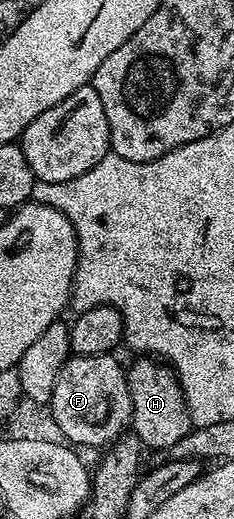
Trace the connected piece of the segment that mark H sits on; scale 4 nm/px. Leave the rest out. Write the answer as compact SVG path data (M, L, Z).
M153 356L135 357L134 363L129 363L126 371L128 392L132 400L130 426L132 432L142 442L147 451L169 451L176 440L188 436L192 428L190 413L184 400L182 385L178 383L178 376L165 361Z

